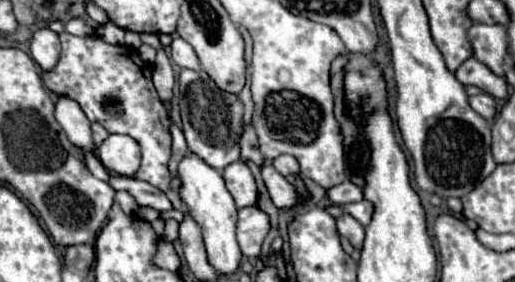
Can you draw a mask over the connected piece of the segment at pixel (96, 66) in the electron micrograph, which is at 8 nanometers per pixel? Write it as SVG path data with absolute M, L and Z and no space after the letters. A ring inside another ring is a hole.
M68 32L60 34L60 42L62 42L62 54L60 54L58 66L54 70L42 74L46 88L52 90L56 96L68 96L68 98L76 100L78 106L88 116L88 120L102 124L110 134L128 134L130 138L134 138L142 148L142 166L136 172L136 178L150 182L152 186L166 192L170 188L168 162L170 162L170 154L172 154L170 116L168 116L162 100L158 98L158 92L152 86L152 80L144 74L142 66L136 64L132 50L128 46L112 46L98 36L80 38L80 36L68 34Z

